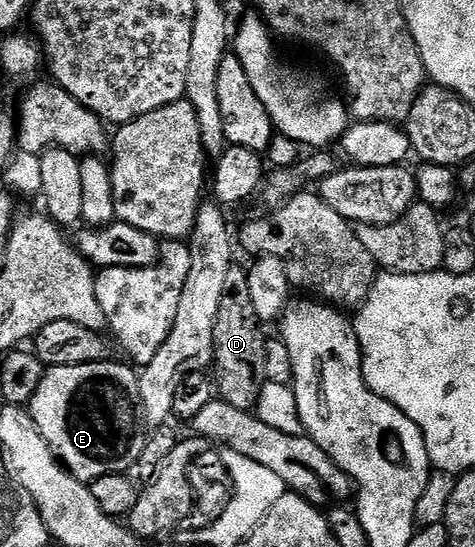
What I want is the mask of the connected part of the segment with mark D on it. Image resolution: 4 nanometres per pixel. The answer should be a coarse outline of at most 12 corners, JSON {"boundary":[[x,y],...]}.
{"boundary":[[248,271],[226,272],[214,324],[219,401],[259,403],[266,335]]}

